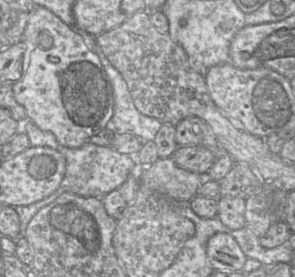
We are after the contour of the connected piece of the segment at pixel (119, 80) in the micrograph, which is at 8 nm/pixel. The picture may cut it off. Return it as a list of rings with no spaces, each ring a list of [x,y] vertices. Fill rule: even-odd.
[[[78,30],[85,43],[98,55],[111,82],[114,97],[114,114],[111,119],[116,133],[130,133],[144,142],[153,141],[162,122],[149,117],[135,107],[128,86],[120,72],[109,62],[95,42],[95,36]]]

